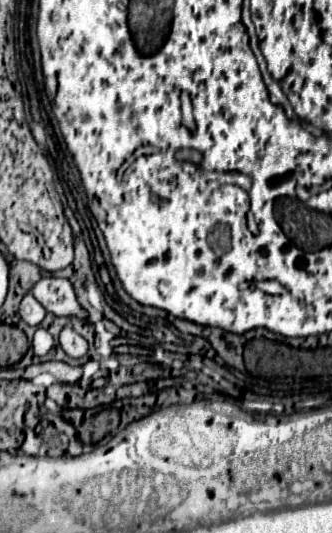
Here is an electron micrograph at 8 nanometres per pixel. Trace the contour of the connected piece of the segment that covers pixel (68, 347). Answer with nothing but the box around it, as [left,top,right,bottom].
[59,327,87,357]

